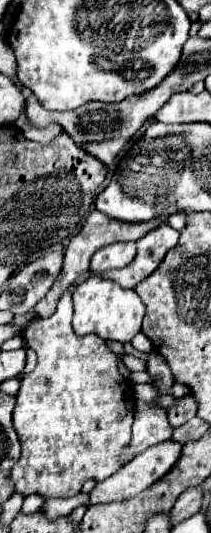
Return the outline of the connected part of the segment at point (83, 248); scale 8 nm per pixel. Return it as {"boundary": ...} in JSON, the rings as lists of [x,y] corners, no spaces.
{"boundary":[[[93,210],[93,212],[89,214],[89,218],[85,220],[85,224],[83,224],[81,232],[79,232],[79,234],[75,234],[75,236],[69,240],[69,244],[67,244],[67,248],[65,248],[65,262],[63,262],[63,270],[61,270],[59,278],[55,280],[55,284],[51,286],[51,290],[45,294],[45,298],[43,298],[43,300],[39,300],[39,302],[35,304],[35,308],[33,308],[35,318],[51,316],[51,314],[55,312],[55,306],[57,306],[57,300],[61,298],[61,294],[63,294],[71,284],[75,284],[79,278],[83,278],[83,276],[89,272],[89,260],[91,260],[91,256],[93,256],[99,248],[103,248],[103,246],[107,246],[107,244],[115,244],[115,242],[139,240],[141,236],[145,236],[149,230],[157,228],[157,226],[159,226],[159,224],[163,224],[163,222],[165,222],[165,218],[151,220],[151,222],[145,222],[145,224],[125,224],[125,222],[111,220],[111,218],[107,218],[105,214],[101,214],[101,212]]]}

